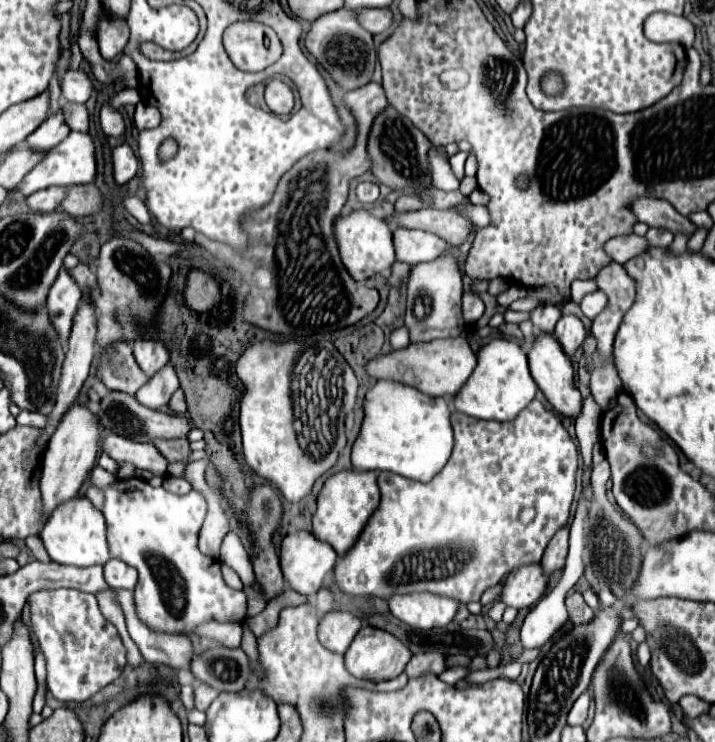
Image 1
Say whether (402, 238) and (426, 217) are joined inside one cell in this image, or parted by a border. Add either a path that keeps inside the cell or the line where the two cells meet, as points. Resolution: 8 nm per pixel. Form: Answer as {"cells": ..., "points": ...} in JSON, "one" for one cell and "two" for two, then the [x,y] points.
{"cells":"two","points":[[393,229],[396,227],[403,227],[408,229],[419,229],[427,232],[432,232],[433,234],[440,236],[443,240],[446,240],[449,248]]}

